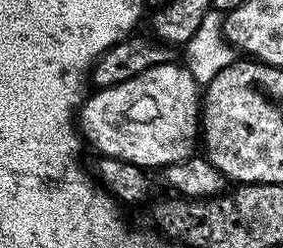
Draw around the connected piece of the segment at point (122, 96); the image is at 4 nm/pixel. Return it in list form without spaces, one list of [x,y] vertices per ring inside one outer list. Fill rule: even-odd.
[[[174,61],[166,62],[160,66],[149,68],[145,72],[141,72],[137,76],[133,76],[129,80],[125,80],[116,86],[110,86],[104,90],[96,89],[94,91],[95,95],[92,93],[90,97],[84,101],[83,105],[79,107],[79,113],[77,115],[77,126],[81,131],[82,137],[85,139],[86,145],[88,142],[93,149],[100,150],[97,152],[104,158],[119,158],[121,161],[129,161],[144,168],[151,168],[151,166],[162,168],[174,162],[180,162],[181,160],[192,157],[192,155],[196,153],[197,143],[201,138],[201,87],[199,83],[193,80],[193,76],[187,71],[186,65],[175,65],[176,63]]]

